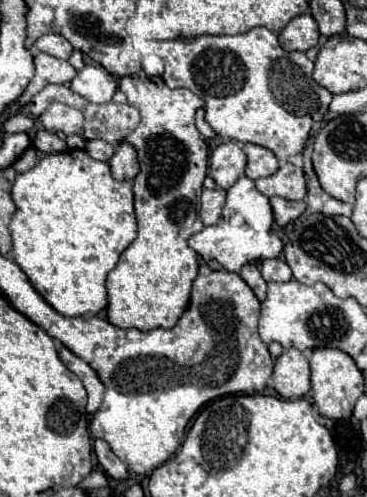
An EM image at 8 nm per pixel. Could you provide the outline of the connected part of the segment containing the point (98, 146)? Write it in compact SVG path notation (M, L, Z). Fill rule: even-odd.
M95 139L95 141L89 141L89 143L87 143L85 151L87 151L93 159L97 159L97 161L109 161L109 159L113 157L113 153L115 153L115 147L113 147L111 143L107 143L107 141Z

